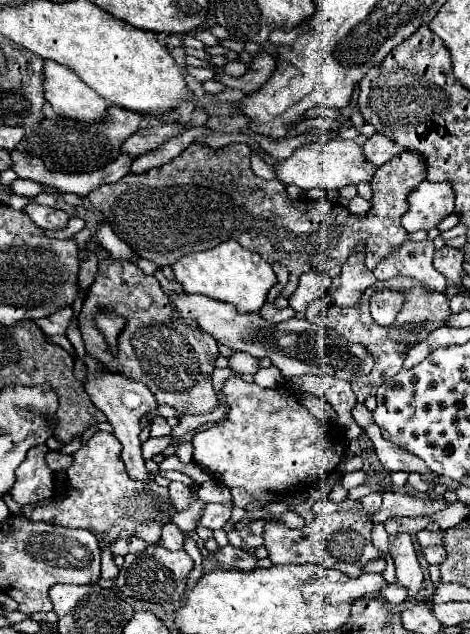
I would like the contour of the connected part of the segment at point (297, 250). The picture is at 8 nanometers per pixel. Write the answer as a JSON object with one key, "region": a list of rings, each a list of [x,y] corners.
{"region":[[[190,144],[178,158],[170,160],[168,164],[156,166],[144,174],[126,174],[116,184],[108,184],[108,186],[100,186],[92,190],[92,194],[88,194],[88,200],[98,212],[106,216],[112,230],[138,256],[156,262],[160,268],[172,266],[174,262],[178,262],[178,258],[186,254],[214,248],[216,244],[224,240],[236,240],[244,248],[260,254],[268,264],[280,262],[288,268],[290,280],[288,280],[288,286],[282,290],[282,296],[286,298],[290,298],[292,292],[298,288],[300,274],[308,270],[326,272],[330,278],[336,278],[340,274],[342,264],[352,254],[352,248],[360,242],[366,244],[365,264],[372,271],[381,260],[388,256],[388,250],[396,250],[404,240],[426,238],[426,232],[408,234],[400,224],[400,218],[404,216],[404,212],[408,212],[408,194],[416,190],[416,186],[422,180],[426,180],[424,158],[420,158],[420,154],[412,154],[412,150],[398,154],[396,158],[392,158],[390,162],[382,164],[376,170],[376,178],[372,184],[374,202],[372,202],[372,210],[368,212],[364,220],[356,218],[346,206],[332,202],[328,198],[320,198],[320,200],[288,198],[284,184],[276,180],[266,182],[254,176],[250,168],[250,154],[252,150],[246,144],[230,144],[220,150],[212,150],[202,144]]]}

